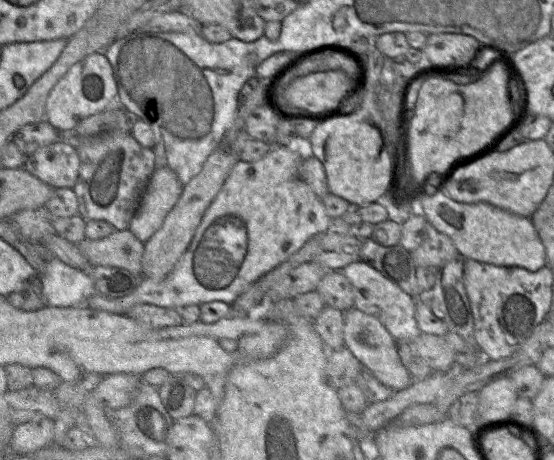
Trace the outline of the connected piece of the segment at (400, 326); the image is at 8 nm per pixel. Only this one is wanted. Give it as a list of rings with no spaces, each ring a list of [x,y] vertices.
[[[364,261],[353,262],[341,271],[355,288],[354,308],[377,318],[396,342],[412,344],[415,341],[421,334],[415,317],[418,299],[412,298]]]

